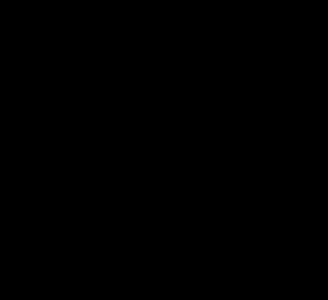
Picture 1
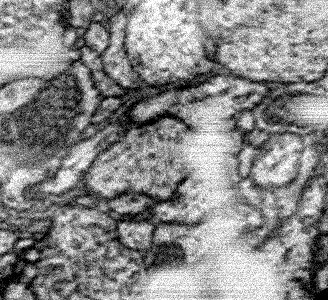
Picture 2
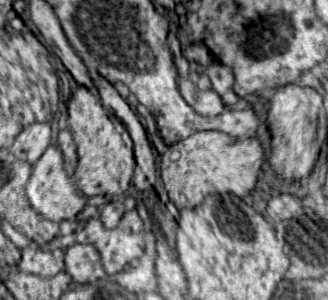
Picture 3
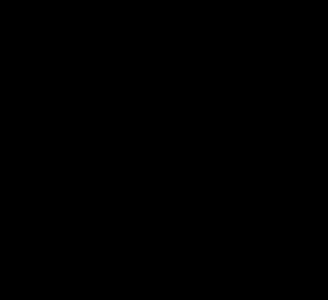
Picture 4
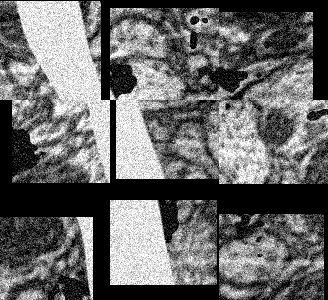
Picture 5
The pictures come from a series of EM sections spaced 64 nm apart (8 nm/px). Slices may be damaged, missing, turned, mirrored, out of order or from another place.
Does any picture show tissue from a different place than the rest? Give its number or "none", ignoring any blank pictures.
none

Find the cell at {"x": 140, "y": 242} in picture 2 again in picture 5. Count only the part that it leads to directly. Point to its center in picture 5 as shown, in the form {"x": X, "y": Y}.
{"x": 22, "y": 66}

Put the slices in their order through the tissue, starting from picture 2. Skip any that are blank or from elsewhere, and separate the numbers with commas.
2, 5, 3

